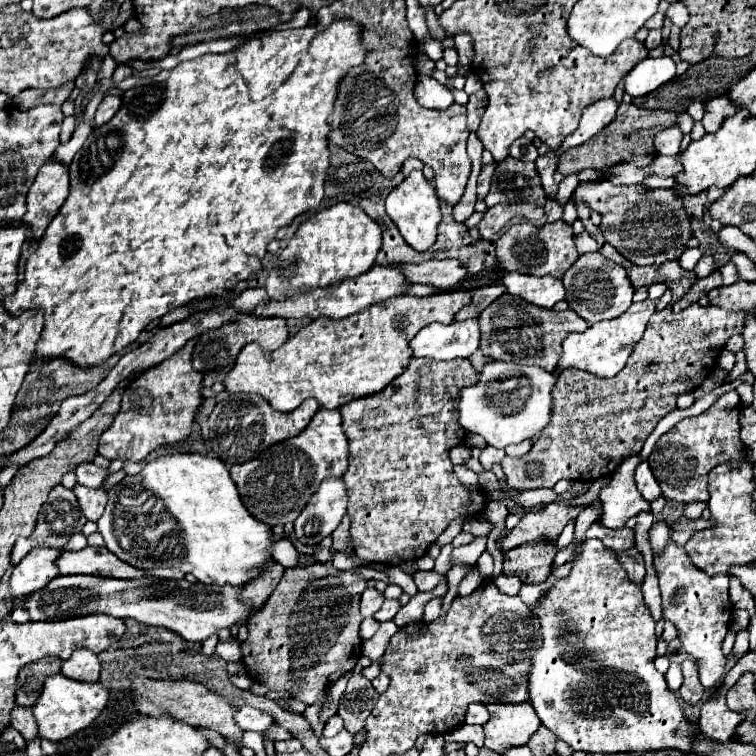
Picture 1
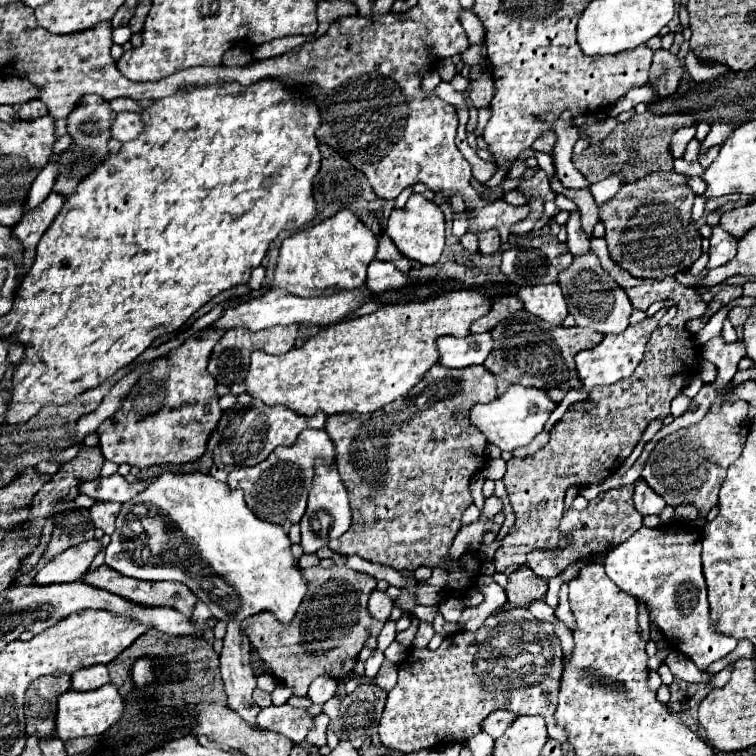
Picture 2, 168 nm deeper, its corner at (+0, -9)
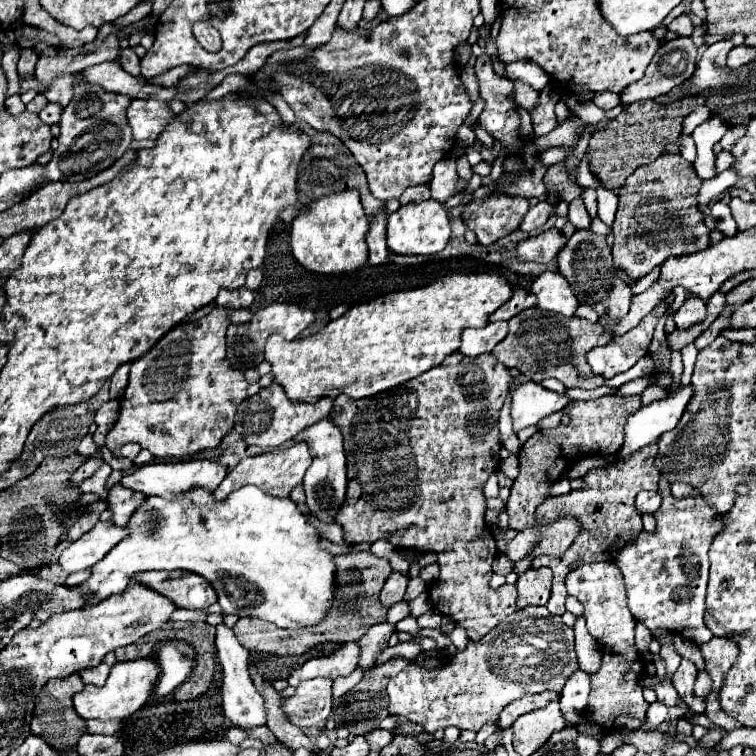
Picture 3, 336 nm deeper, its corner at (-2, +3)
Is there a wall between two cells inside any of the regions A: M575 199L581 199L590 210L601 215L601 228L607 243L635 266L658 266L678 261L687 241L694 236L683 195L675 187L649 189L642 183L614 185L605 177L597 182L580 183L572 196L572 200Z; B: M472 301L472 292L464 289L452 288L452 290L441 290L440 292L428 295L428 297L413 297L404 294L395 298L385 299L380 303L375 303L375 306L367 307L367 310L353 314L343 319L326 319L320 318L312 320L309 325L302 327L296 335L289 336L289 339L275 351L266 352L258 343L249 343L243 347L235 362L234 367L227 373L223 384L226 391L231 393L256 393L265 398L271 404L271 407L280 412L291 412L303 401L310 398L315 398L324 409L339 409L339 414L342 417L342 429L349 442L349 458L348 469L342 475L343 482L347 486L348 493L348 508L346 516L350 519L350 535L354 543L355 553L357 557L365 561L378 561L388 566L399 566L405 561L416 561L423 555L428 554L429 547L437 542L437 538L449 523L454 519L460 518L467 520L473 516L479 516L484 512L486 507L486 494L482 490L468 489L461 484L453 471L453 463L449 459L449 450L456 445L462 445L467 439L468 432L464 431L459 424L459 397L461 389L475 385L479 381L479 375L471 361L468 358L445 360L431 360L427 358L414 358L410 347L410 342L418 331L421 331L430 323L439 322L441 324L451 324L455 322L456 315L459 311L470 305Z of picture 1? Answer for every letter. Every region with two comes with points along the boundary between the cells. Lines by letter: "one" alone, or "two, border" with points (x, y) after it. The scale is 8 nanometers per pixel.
A: one
B: two, border (413, 358), (403, 371), (379, 392), (360, 396), (338, 408)

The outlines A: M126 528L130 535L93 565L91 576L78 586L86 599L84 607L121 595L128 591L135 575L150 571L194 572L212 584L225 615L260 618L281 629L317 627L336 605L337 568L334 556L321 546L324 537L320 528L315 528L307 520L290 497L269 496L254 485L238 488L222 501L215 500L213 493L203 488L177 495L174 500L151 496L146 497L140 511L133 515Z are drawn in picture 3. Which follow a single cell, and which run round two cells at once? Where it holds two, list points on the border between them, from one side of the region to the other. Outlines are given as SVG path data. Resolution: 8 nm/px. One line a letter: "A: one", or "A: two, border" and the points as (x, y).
A: one

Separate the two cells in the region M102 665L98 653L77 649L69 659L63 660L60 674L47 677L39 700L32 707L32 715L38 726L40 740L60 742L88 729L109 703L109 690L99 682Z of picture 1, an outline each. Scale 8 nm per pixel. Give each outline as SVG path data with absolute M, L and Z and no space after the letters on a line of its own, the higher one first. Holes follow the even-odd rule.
M77 649L69 659L63 660L60 675L81 682L99 682L102 665L98 653Z
M60 674L48 676L39 700L32 707L40 740L60 742L81 732L81 729L88 729L107 708L109 692L100 682L75 681Z

